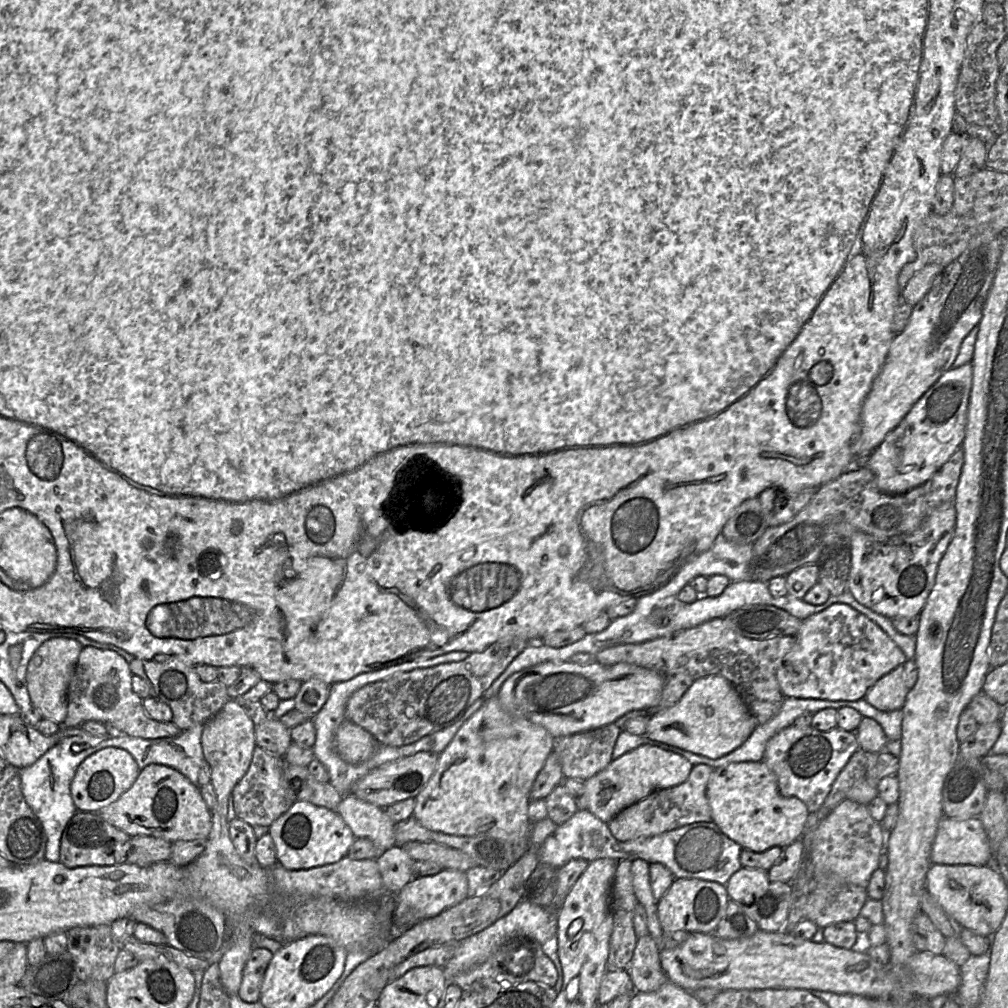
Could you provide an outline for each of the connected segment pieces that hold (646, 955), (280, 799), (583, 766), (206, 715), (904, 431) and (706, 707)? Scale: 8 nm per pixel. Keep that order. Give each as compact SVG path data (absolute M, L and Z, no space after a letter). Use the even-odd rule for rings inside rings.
M651 935L637 939L628 973L635 992L654 992L668 981L661 966L658 945Z
M256 746L246 774L234 786L231 799L237 818L251 826L269 827L297 800L283 772L283 757Z
M611 723L594 730L557 739L553 750L559 758L564 777L585 781L605 769L612 761L613 749L621 732L622 729Z
M177 657L153 658L143 660L139 658L129 662L133 675L141 677L148 684L150 696L167 704L172 711L172 723L182 731L197 724L204 724L215 716L230 700L227 687L218 680L203 682L190 665Z
M971 362L943 373L870 454L866 466L873 472L879 490L888 494L902 494L922 485L961 447L965 437L972 377Z
M711 675L696 680L673 706L652 713L645 736L691 753L718 759L740 747L758 726L735 687L724 677Z

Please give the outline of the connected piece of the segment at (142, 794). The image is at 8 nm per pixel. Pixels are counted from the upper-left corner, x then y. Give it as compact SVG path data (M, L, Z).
M149 764L140 770L130 789L97 813L131 837L151 836L171 843L207 839L212 827L212 812L202 798L200 787L179 771L160 764Z

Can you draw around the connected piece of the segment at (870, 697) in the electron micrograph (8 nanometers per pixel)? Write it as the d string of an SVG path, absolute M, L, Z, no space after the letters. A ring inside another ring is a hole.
M904 664L882 676L866 692L864 699L881 711L901 710L909 689L904 683Z

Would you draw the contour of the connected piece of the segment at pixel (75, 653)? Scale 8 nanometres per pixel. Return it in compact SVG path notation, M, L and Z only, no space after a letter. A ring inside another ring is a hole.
M65 637L52 638L43 642L31 657L26 671L26 686L32 706L43 718L62 725L67 715L67 689L82 651L81 643Z

